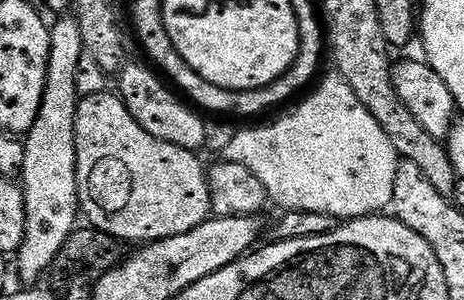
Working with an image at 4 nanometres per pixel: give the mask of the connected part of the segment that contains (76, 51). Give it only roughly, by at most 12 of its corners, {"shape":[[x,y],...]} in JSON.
{"shape":[[71,16],[51,26],[45,92],[25,135],[20,283],[77,229],[77,60]]}

